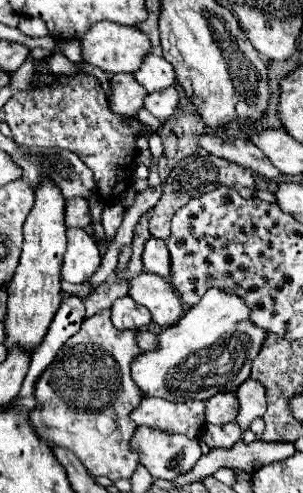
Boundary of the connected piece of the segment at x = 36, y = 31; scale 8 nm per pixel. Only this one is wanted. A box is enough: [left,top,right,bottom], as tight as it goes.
[18,16,48,38]

